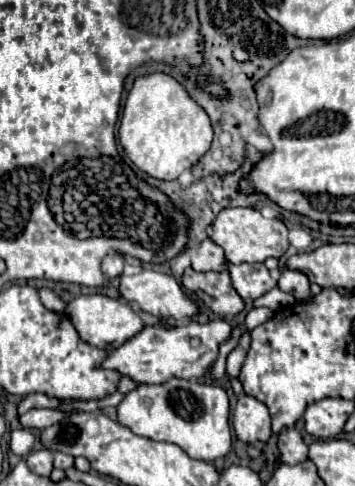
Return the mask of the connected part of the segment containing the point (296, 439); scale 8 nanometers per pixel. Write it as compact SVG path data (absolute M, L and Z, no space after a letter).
M284 429L278 437L278 449L282 463L298 465L308 459L308 447L302 441L302 435L296 429Z

